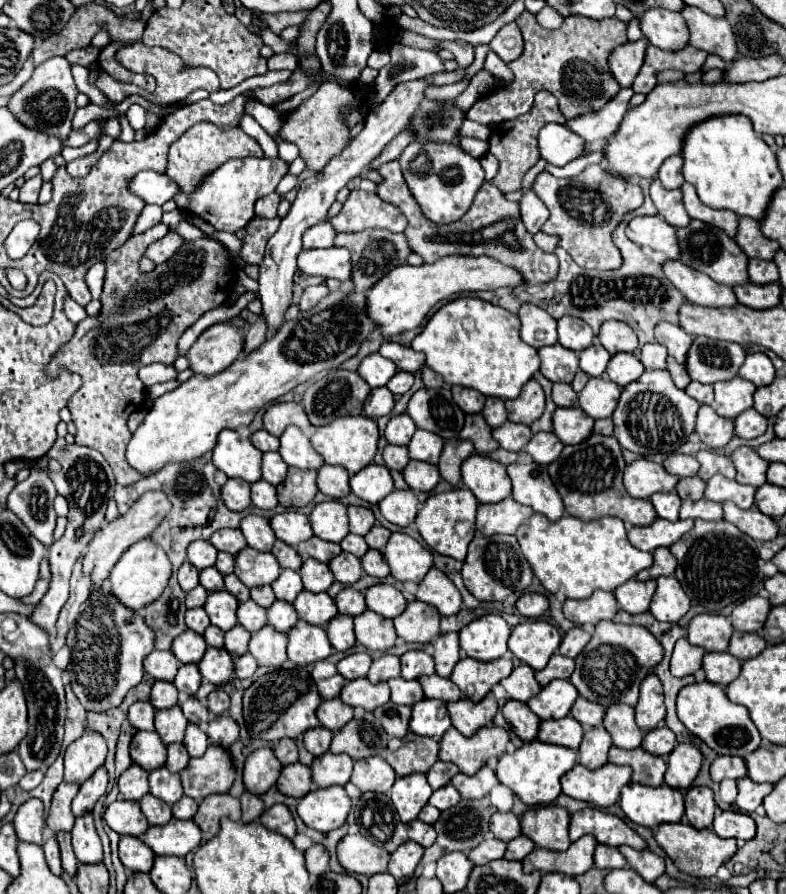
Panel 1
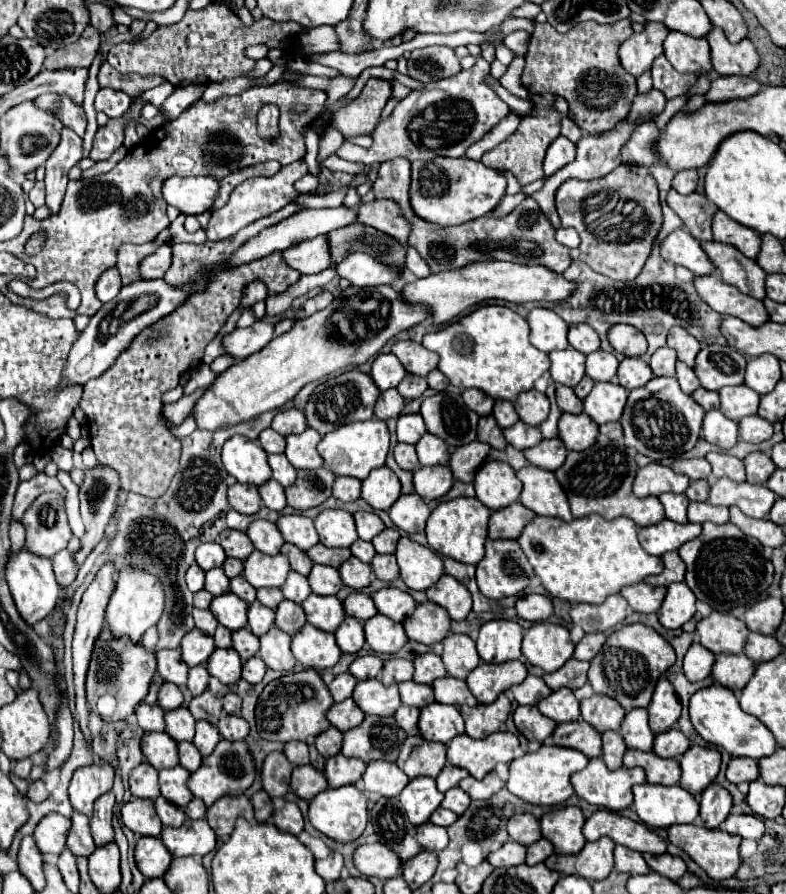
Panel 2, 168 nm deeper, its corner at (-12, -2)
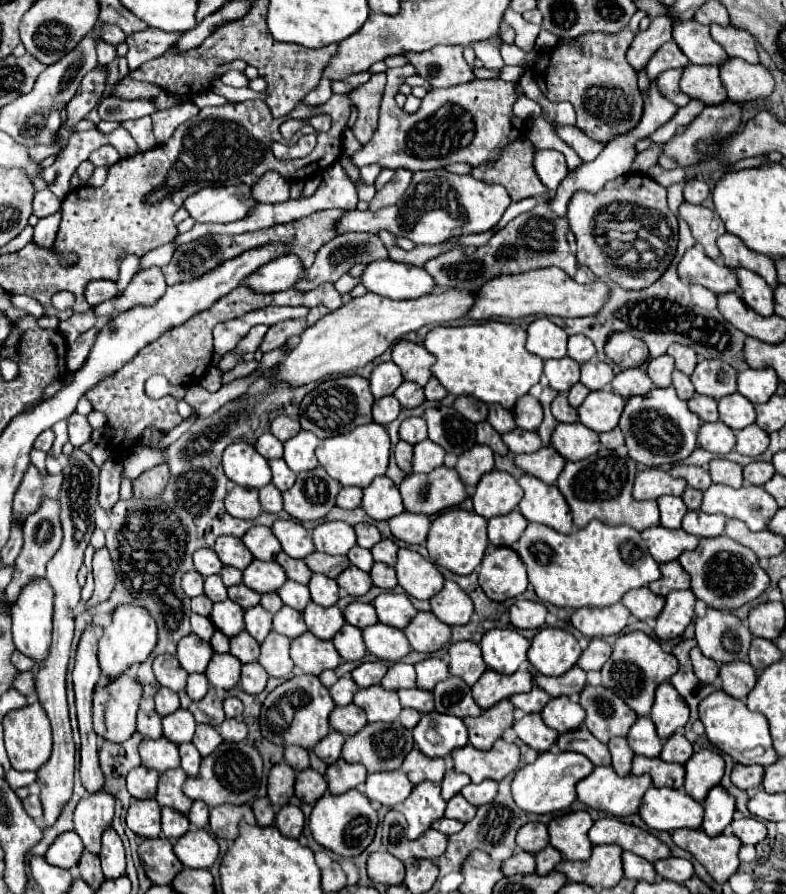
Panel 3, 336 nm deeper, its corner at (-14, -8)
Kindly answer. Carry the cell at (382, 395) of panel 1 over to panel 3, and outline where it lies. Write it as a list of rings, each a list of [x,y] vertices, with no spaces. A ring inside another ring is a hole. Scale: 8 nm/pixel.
[[[394,395],[382,397],[382,399],[376,399],[376,403],[372,407],[372,417],[374,417],[376,423],[388,425],[390,421],[394,421],[398,417],[400,409],[402,409],[402,405]]]

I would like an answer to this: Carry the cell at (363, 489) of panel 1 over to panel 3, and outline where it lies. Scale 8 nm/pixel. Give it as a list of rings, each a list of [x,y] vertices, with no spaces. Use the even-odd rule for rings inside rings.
[[[378,477],[364,489],[362,509],[376,521],[386,521],[404,511],[398,487],[388,477]]]

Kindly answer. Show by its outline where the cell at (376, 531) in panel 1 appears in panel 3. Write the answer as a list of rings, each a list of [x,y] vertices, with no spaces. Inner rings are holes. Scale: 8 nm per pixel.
[[[382,539],[378,545],[372,547],[374,561],[382,561],[386,565],[396,565],[396,551],[398,545],[392,539]]]

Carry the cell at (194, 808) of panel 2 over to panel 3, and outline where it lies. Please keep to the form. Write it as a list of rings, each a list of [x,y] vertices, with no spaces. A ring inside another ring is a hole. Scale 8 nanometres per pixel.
[[[194,801],[194,805],[192,805],[192,809],[188,811],[188,819],[190,819],[190,823],[194,825],[194,827],[198,827],[198,829],[202,829],[202,827],[206,827],[206,823],[208,823],[208,807],[206,807],[206,803],[202,803],[202,801]]]

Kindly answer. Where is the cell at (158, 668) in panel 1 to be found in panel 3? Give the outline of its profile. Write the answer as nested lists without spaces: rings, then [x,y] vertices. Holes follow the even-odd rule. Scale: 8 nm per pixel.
[[[158,655],[154,659],[154,675],[162,687],[168,687],[176,693],[186,687],[188,679],[188,673],[182,671],[182,665],[178,663],[176,655]]]

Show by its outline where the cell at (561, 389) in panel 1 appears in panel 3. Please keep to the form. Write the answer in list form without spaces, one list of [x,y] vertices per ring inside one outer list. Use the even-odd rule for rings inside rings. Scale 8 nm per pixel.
[[[562,393],[552,401],[552,415],[560,423],[576,423],[578,421],[578,411],[568,403],[568,397]]]

